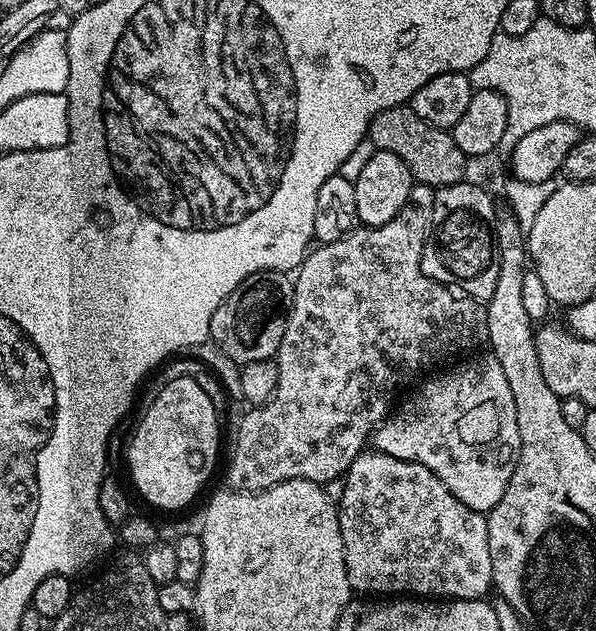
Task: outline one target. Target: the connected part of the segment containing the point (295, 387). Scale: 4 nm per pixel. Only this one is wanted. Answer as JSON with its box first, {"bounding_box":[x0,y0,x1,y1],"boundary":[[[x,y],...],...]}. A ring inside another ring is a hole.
{"bounding_box":[226,183,488,492],"boundary":[[[415,183],[414,189],[410,191],[408,202],[402,207],[400,214],[392,218],[392,222],[384,222],[384,226],[379,228],[359,226],[344,238],[340,238],[340,242],[318,244],[313,250],[307,252],[306,259],[298,265],[296,275],[293,277],[294,303],[290,305],[290,317],[276,357],[280,378],[270,401],[246,410],[250,412],[243,414],[242,421],[234,432],[234,445],[230,448],[230,465],[226,468],[226,480],[230,483],[227,485],[231,489],[240,492],[262,492],[265,488],[271,488],[285,480],[311,480],[325,486],[332,478],[345,477],[354,459],[367,447],[368,441],[373,437],[374,429],[386,419],[391,411],[395,403],[394,395],[397,394],[401,384],[408,383],[417,372],[422,372],[425,368],[440,363],[441,360],[453,361],[463,354],[473,353],[478,350],[473,348],[478,348],[481,344],[483,347],[487,343],[488,318],[483,301],[459,294],[453,287],[436,282],[431,276],[426,276],[422,269],[422,250],[428,244],[434,194],[435,189],[429,184]]]}

